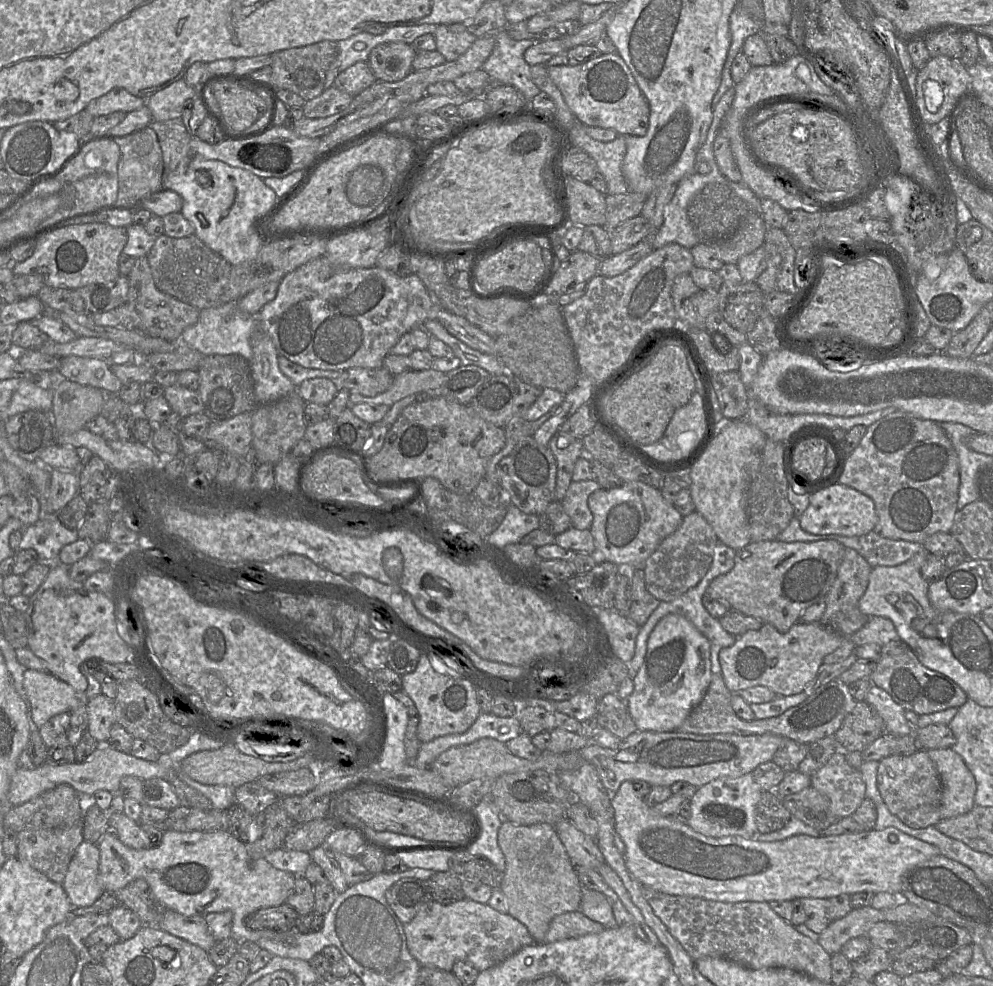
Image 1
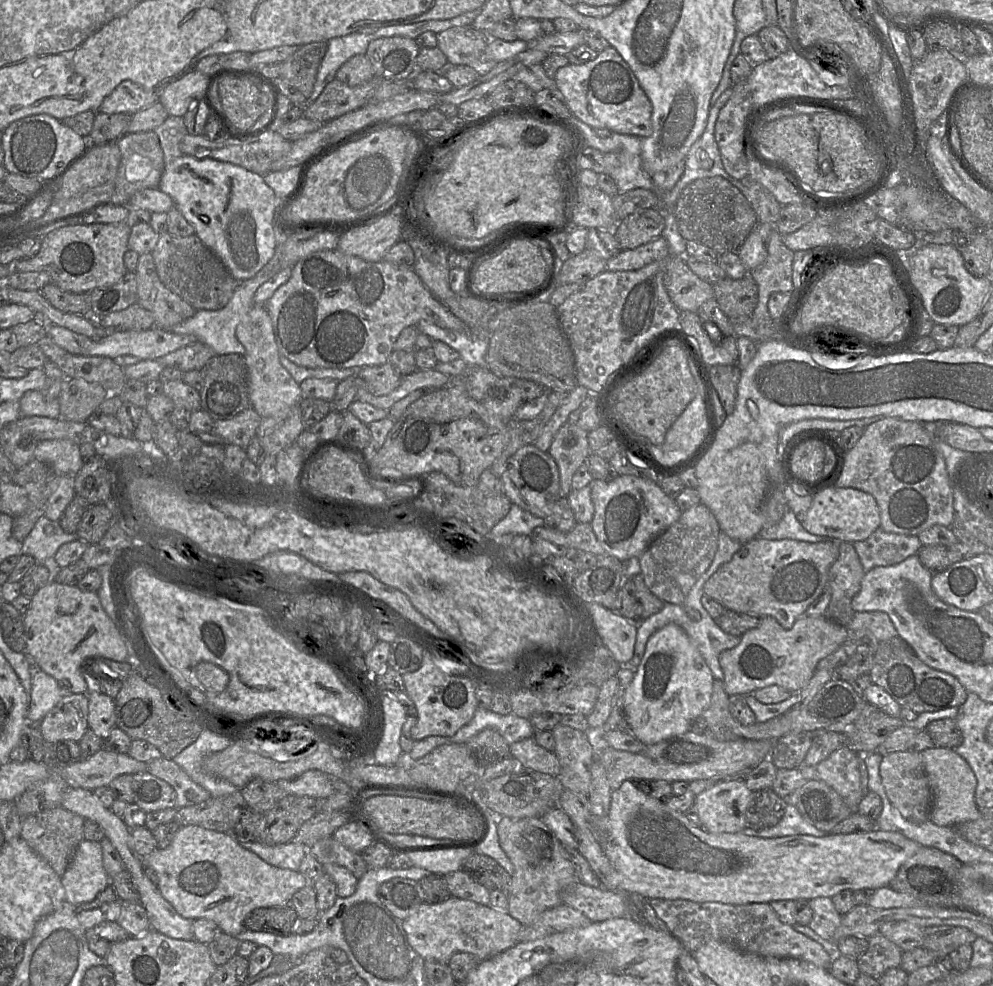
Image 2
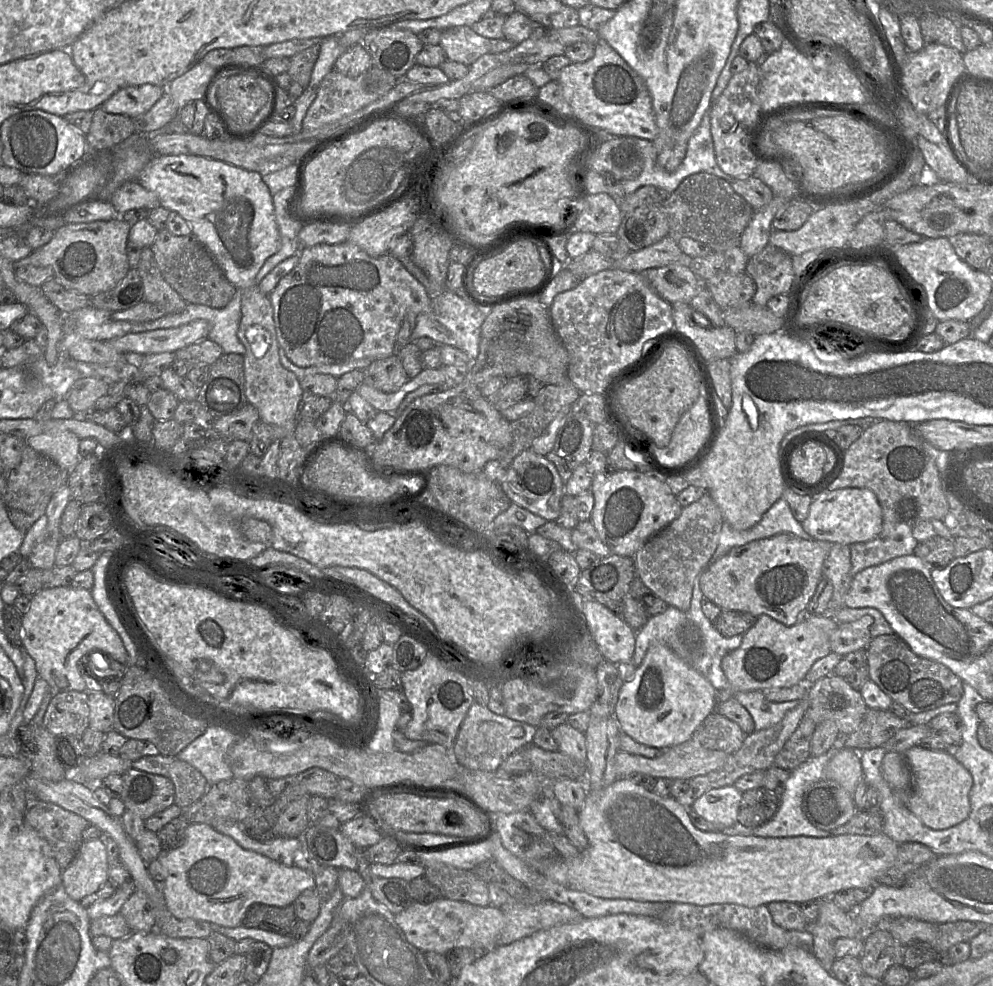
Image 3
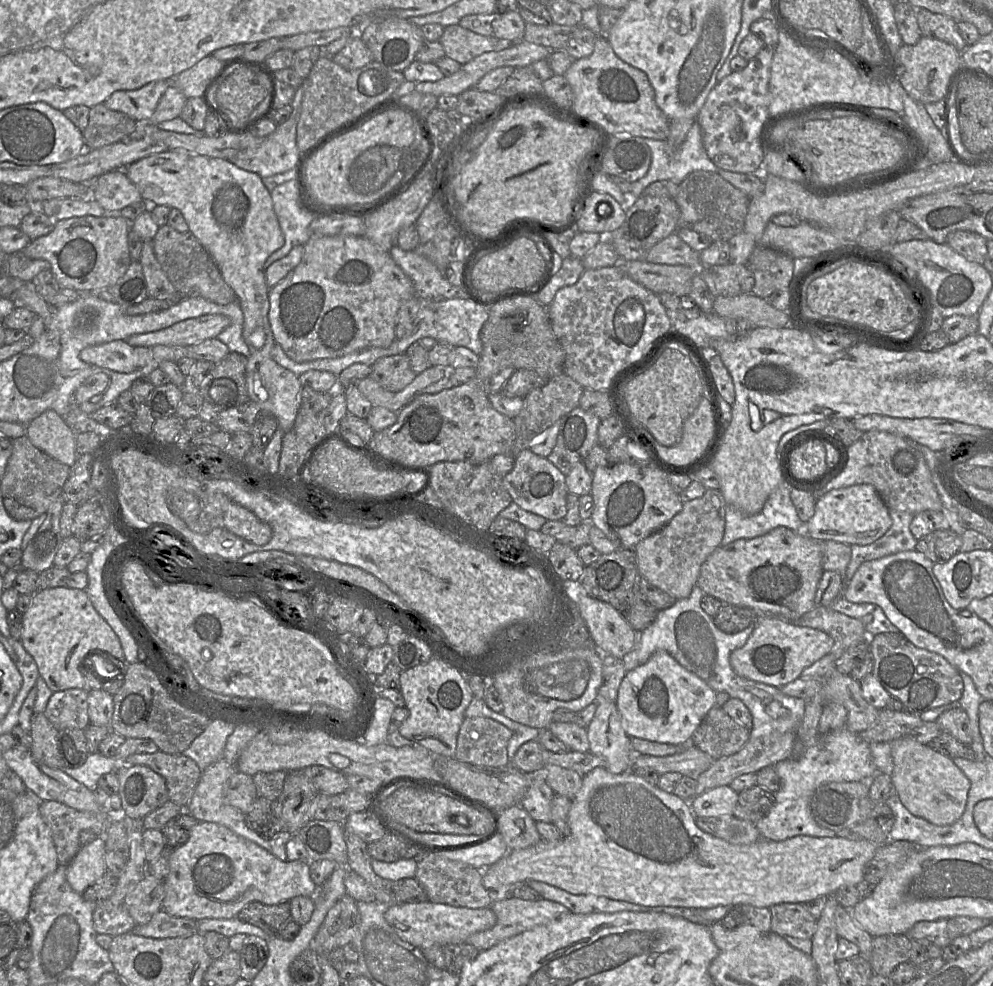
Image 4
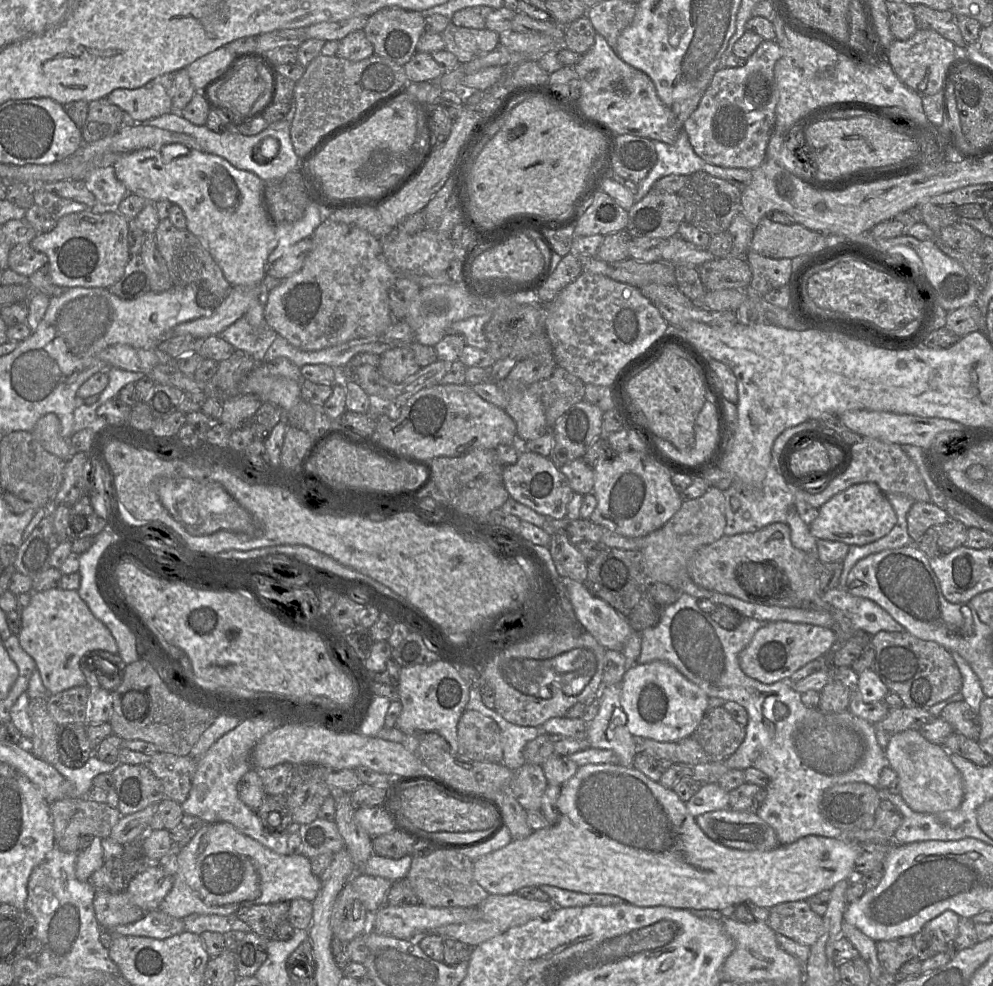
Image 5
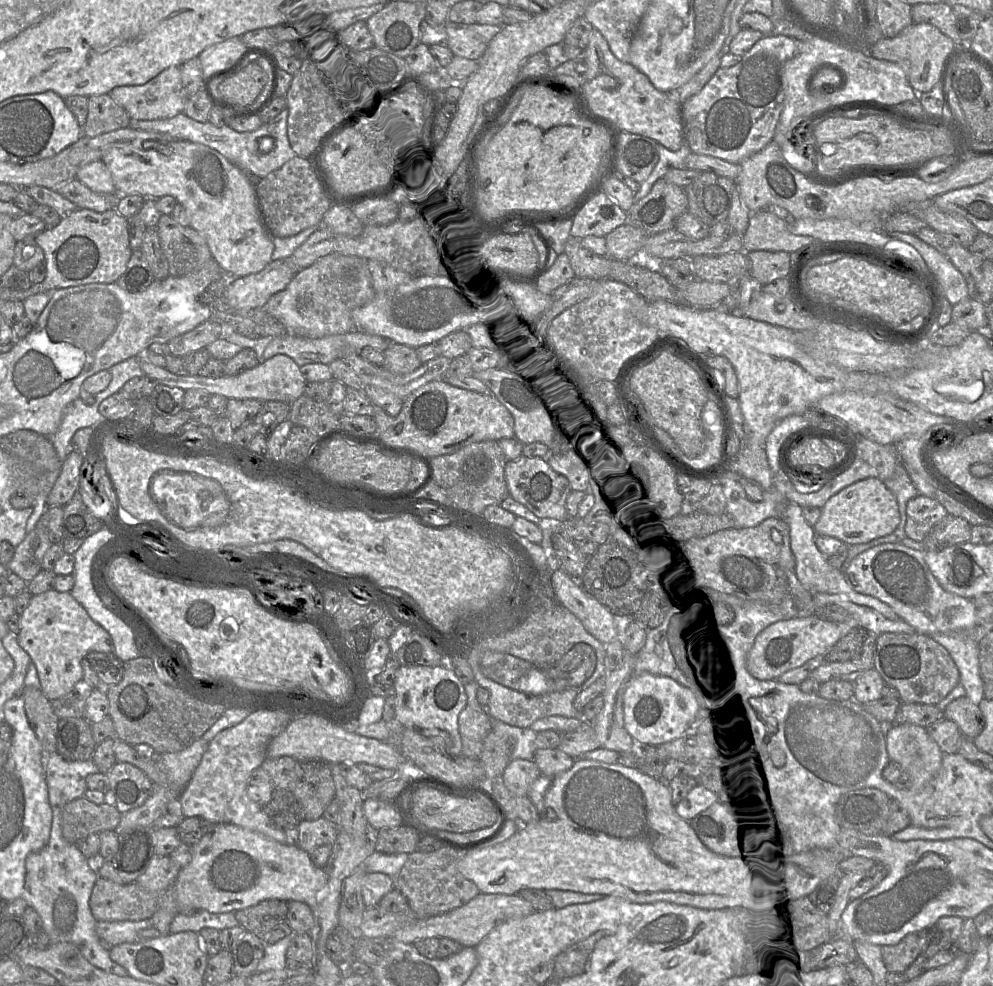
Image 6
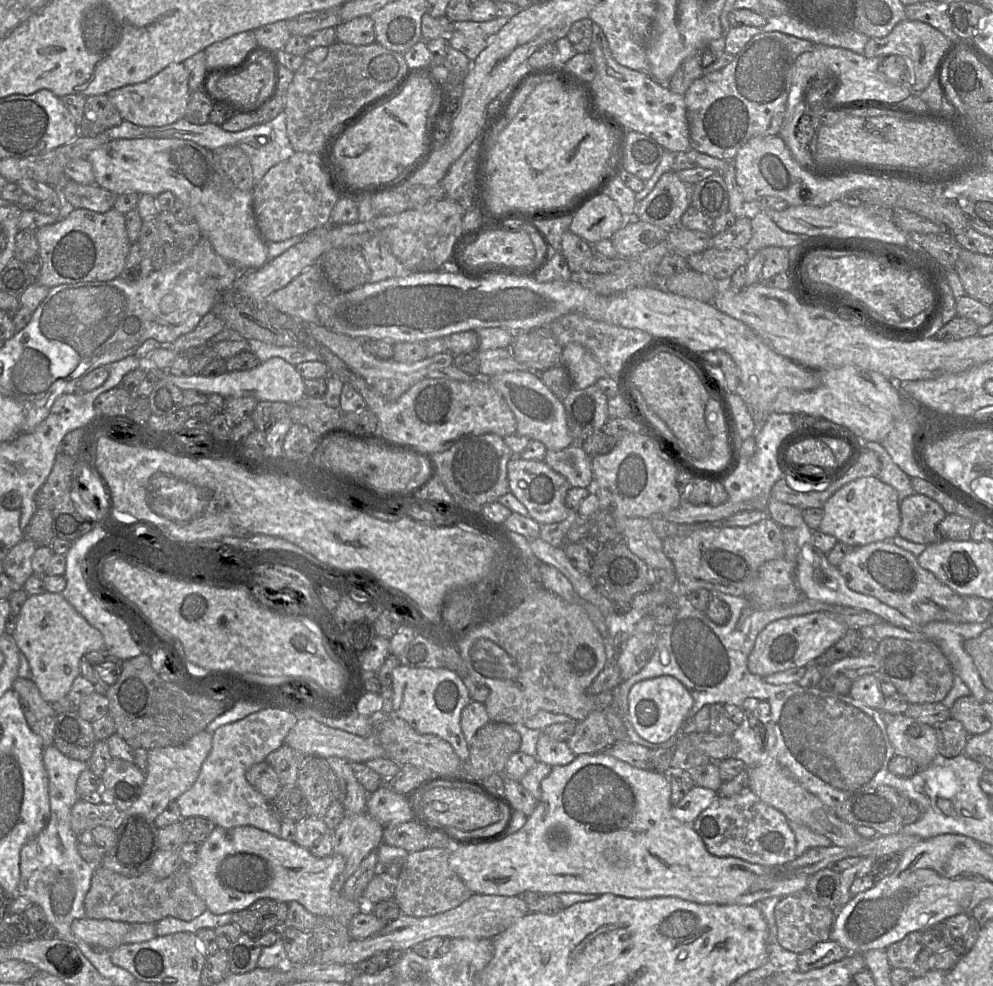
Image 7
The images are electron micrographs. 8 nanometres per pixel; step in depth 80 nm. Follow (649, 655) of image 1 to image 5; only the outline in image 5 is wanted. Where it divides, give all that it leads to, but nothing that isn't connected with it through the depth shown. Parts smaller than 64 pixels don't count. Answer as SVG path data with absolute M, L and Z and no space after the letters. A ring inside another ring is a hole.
M655 660L629 666L621 682L621 706L627 715L627 728L636 739L674 742L693 736L708 711L708 695L668 662Z

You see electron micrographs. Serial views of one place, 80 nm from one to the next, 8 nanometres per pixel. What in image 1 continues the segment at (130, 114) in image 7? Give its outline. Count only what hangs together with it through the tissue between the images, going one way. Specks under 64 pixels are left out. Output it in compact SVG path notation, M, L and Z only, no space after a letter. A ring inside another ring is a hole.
M113 88L105 95L93 99L86 109L94 118L108 115L113 112L126 114L145 106L146 99L132 95L123 88Z

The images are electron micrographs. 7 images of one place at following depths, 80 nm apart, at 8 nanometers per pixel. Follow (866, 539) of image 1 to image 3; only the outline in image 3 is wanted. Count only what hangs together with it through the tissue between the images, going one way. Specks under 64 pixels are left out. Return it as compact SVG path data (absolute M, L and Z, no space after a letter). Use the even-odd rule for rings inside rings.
M884 522L880 534L871 541L849 545L851 576L865 568L880 565L900 556L914 554L918 541L906 523Z

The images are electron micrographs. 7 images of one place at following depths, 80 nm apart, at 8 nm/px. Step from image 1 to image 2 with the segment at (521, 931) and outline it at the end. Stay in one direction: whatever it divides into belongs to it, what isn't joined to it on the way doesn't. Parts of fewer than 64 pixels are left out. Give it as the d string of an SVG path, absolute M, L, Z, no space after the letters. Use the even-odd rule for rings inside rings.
M451 896L441 903L421 903L403 920L403 928L407 933L411 947L424 959L434 958L447 963L457 952L474 954L480 961L489 959L519 943L518 934L522 924L508 912L489 905Z

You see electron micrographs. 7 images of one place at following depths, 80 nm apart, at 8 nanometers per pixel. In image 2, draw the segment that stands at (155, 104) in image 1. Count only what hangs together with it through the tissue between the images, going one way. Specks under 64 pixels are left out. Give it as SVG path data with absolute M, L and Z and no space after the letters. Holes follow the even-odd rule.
M192 69L158 91L158 101L169 116L183 117L193 101L201 100L207 76Z

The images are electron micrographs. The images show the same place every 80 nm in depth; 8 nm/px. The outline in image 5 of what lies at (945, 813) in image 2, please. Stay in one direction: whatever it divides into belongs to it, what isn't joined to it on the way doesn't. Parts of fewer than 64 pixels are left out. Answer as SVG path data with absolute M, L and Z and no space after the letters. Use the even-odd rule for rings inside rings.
M909 729L891 734L885 754L898 775L897 792L915 812L938 813L957 809L963 801L963 779L950 760L950 754L941 745L926 740L919 730Z

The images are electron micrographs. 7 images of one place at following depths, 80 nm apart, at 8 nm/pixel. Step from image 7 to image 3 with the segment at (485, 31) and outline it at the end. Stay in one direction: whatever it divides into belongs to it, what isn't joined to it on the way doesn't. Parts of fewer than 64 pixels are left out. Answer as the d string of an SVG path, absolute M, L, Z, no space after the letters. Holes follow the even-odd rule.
M465 25L442 30L439 44L445 50L447 59L467 66L491 50L489 38L477 34L471 26Z

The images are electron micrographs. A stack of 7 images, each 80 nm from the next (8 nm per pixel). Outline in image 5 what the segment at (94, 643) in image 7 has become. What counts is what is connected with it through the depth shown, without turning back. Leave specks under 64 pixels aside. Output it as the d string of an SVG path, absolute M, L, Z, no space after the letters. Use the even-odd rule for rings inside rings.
M51 588L32 592L29 605L22 612L18 634L21 647L34 659L43 685L50 695L86 684L81 660L94 651L118 654L110 630L97 619L77 590Z

